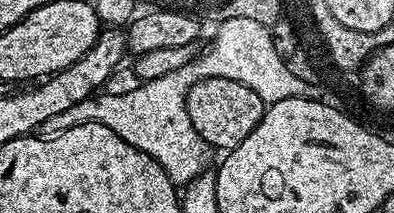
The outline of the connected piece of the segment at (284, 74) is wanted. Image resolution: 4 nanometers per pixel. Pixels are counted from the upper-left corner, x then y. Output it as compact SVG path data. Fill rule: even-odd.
M230 18L220 20L220 29L216 32L216 37L212 40L212 45L201 54L200 57L189 59L186 66L174 70L170 74L162 74L162 78L145 80L140 83L138 90L130 94L110 94L106 90L101 91L95 96L88 96L78 106L70 106L70 110L65 110L62 114L54 114L54 118L42 122L38 129L39 135L47 138L55 136L58 132L65 132L74 126L82 126L86 122L98 122L102 126L110 126L122 142L130 142L142 154L150 154L162 170L172 179L177 186L187 186L192 180L198 178L209 167L208 156L204 152L192 152L192 140L194 141L194 131L192 128L190 115L187 113L187 94L192 84L196 84L201 79L228 78L240 82L244 86L254 90L258 97L264 100L265 105L274 102L282 102L282 98L294 98L295 96L307 96L310 92L309 84L296 78L287 69L286 62L282 60L279 50L276 49L273 29L262 22L254 22L250 18Z

